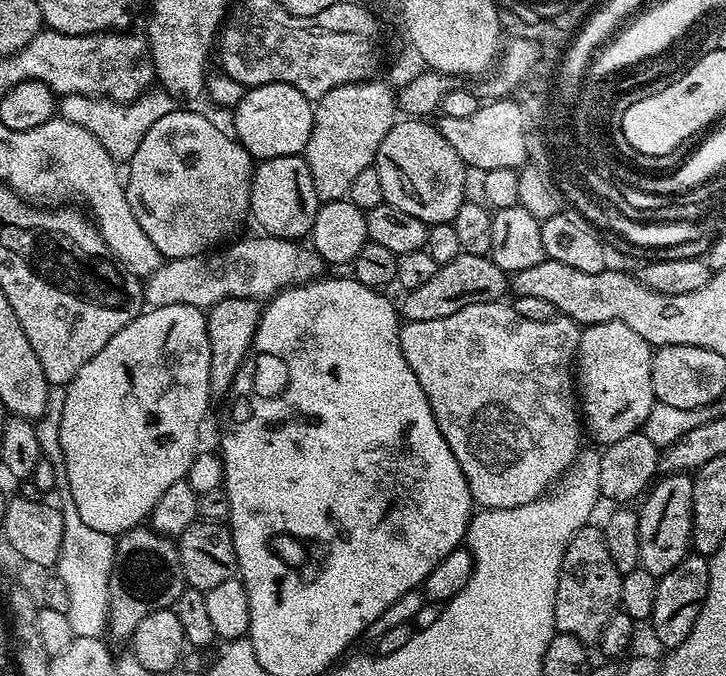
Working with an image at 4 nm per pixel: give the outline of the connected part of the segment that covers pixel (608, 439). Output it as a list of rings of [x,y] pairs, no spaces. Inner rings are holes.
[[[617,320],[589,324],[581,331],[580,345],[576,347],[574,384],[578,389],[578,404],[582,409],[582,424],[600,446],[619,442],[630,434],[643,429],[653,404],[657,403],[652,385],[653,345],[647,344],[630,326]]]

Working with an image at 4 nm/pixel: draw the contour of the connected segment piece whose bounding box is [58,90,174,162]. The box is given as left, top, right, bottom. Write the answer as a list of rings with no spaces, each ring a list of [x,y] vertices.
[[[149,90],[137,100],[122,104],[117,100],[110,100],[103,96],[87,96],[86,94],[70,94],[63,97],[58,104],[58,112],[63,119],[74,122],[94,134],[102,146],[106,146],[108,153],[117,162],[127,162],[134,158],[134,150],[138,150],[142,138],[146,138],[146,130],[158,122],[165,114],[174,110],[174,101],[163,90]]]

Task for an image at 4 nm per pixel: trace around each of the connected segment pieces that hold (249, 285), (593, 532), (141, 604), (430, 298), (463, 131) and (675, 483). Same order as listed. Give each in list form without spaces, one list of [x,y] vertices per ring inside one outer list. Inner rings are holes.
[[[256,234],[253,240],[239,240],[232,242],[237,244],[229,243],[223,250],[211,254],[165,259],[158,270],[154,270],[154,274],[143,281],[145,305],[148,308],[161,308],[181,304],[207,310],[226,298],[267,302],[286,288],[308,284],[325,275],[324,259],[311,247],[303,248],[303,243],[280,240],[277,236],[267,234]]]
[[[589,522],[580,528],[562,554],[562,566],[558,574],[558,590],[554,598],[556,632],[565,632],[578,638],[585,646],[599,641],[603,628],[620,608],[622,574],[610,558],[603,527]]]
[[[151,527],[131,528],[115,541],[112,572],[109,574],[107,631],[112,631],[118,639],[127,641],[134,634],[138,622],[146,618],[146,614],[157,612],[159,608],[172,608],[178,594],[182,594],[185,587],[179,547],[169,537],[152,531]]]
[[[461,252],[454,262],[439,265],[434,278],[429,278],[418,290],[404,292],[398,312],[407,322],[434,322],[434,318],[450,318],[466,306],[478,306],[482,302],[500,302],[510,292],[509,273],[503,272],[488,256]]]
[[[492,98],[481,103],[474,114],[467,118],[440,116],[438,127],[442,138],[454,146],[458,158],[470,168],[480,168],[484,172],[503,168],[521,169],[528,163],[527,138],[530,120],[525,109],[509,98]]]
[[[664,474],[647,489],[643,497],[644,505],[639,505],[638,542],[640,543],[640,567],[656,577],[666,575],[682,558],[689,555],[692,543],[692,476],[688,474]]]

